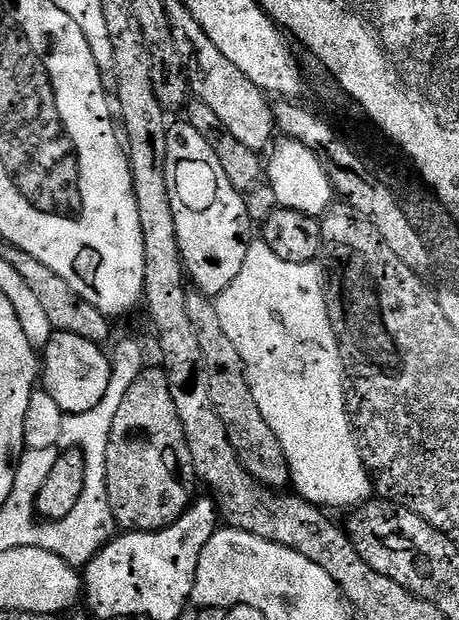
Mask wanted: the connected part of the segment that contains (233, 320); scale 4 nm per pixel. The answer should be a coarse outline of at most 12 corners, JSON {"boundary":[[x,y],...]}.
{"boundary":[[250,242],[216,296],[291,487],[356,509],[323,271]]}

